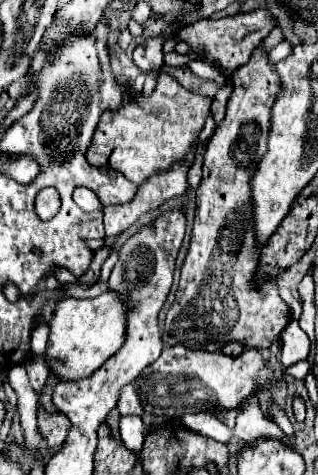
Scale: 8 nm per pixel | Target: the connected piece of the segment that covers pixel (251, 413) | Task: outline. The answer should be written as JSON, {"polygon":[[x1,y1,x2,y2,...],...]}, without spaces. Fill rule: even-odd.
{"polygon":[[253,393,239,409,237,409,237,425,235,425,235,437,251,443,261,437,279,437,283,439,285,433,263,415,259,407,259,393]]}

